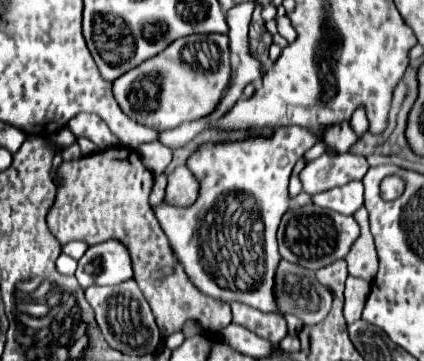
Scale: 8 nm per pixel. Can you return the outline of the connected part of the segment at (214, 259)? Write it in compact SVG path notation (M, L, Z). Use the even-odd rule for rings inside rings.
M289 126L277 128L271 138L249 138L243 142L201 146L187 160L187 167L201 182L199 200L193 206L178 208L166 204L164 189L167 176L161 174L154 177L150 206L189 280L203 294L227 304L241 302L261 312L279 312L273 294L275 268L281 262L275 234L283 214L289 208L287 186L291 170L315 142L317 136L311 130ZM207 212L209 248L207 240L201 236Z

